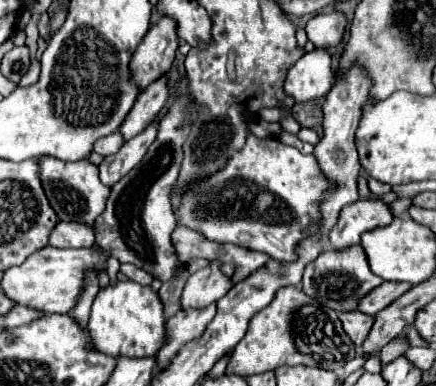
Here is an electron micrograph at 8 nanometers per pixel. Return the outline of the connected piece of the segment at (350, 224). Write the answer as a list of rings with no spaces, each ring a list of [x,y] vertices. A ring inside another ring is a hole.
[[[360,199],[352,205],[346,205],[340,213],[336,227],[330,233],[332,249],[348,249],[352,245],[360,245],[360,237],[366,231],[376,227],[386,227],[392,221],[392,213],[386,203]]]

